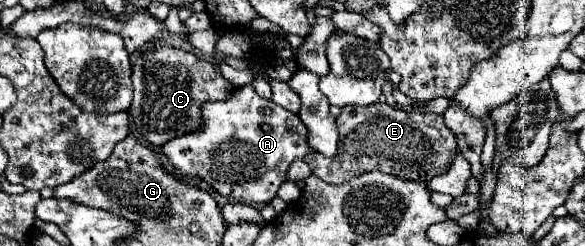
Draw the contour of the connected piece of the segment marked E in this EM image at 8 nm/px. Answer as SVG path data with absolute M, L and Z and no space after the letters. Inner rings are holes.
M375 103L369 107L343 107L341 115L337 117L337 129L339 147L335 157L311 153L305 159L319 179L335 185L373 169L401 179L429 181L433 175L445 173L451 167L457 151L455 135L451 135L451 129L447 129L441 115L393 109L387 103Z

